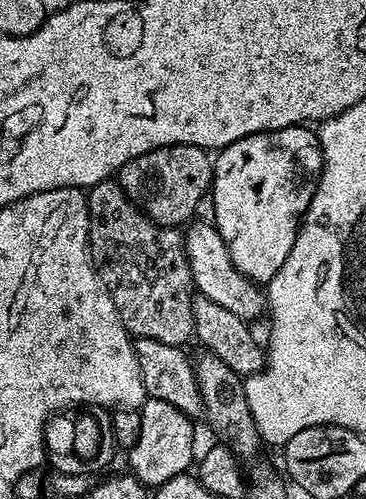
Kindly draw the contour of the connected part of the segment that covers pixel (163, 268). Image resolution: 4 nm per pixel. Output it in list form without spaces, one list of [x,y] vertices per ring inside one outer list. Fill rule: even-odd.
[[[114,178],[101,181],[87,191],[87,216],[91,222],[91,261],[95,264],[100,281],[111,295],[113,305],[117,305],[117,313],[128,335],[135,339],[161,341],[161,345],[174,347],[183,347],[187,342],[192,342],[195,334],[193,301],[196,296],[193,294],[189,261],[183,248],[184,232],[177,227],[162,227],[154,223],[132,203]]]

